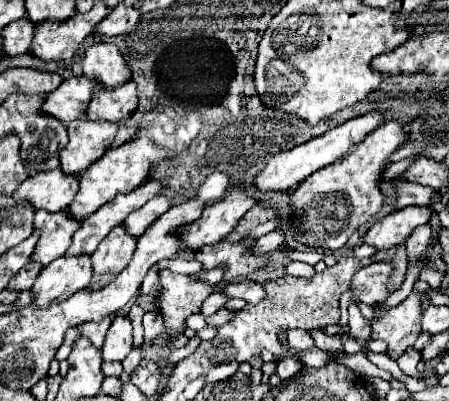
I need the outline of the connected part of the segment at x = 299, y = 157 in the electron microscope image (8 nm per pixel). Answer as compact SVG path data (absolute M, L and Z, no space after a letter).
M366 113L364 117L356 117L356 119L350 119L330 131L326 131L324 135L304 143L304 145L298 145L290 151L282 151L278 155L274 155L268 165L264 167L264 171L260 171L254 179L254 187L262 193L268 193L268 191L288 191L288 189L294 189L296 185L300 185L302 179L306 179L308 175L312 175L314 171L318 171L320 167L326 167L326 165L332 165L334 161L338 161L340 157L344 157L344 153L348 153L348 149L356 143L360 143L370 131L374 131L380 123L382 123L382 113Z

